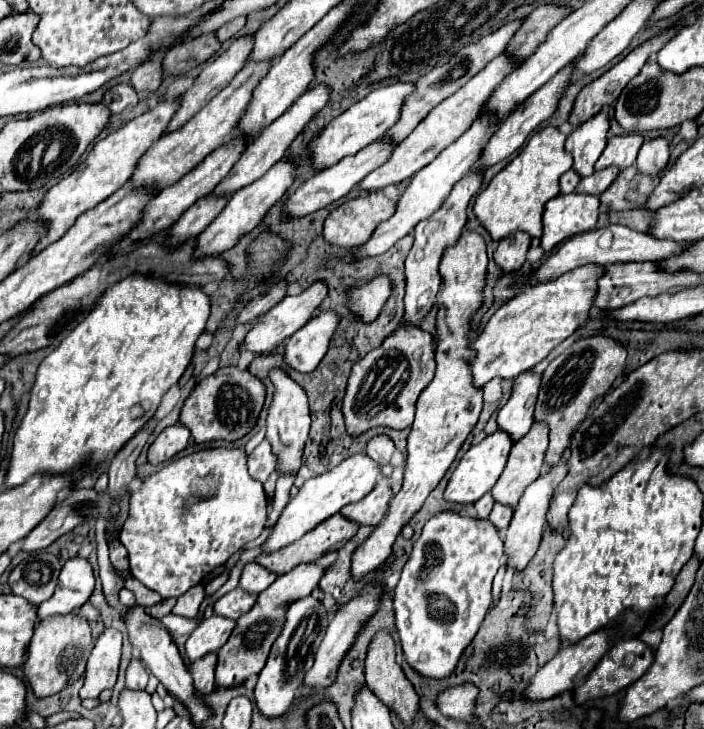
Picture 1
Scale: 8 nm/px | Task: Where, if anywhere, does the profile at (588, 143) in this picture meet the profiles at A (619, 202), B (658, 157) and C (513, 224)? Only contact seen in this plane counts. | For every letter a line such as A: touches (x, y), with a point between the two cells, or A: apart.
A: apart
B: apart
C: touches (568, 152)

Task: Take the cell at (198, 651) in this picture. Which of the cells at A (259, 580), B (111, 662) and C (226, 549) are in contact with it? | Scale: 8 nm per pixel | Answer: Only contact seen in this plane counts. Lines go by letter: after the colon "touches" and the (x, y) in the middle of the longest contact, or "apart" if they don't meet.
A: apart
B: apart
C: apart

